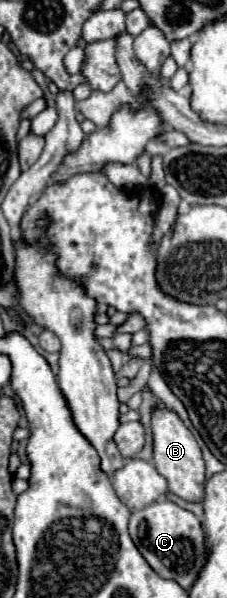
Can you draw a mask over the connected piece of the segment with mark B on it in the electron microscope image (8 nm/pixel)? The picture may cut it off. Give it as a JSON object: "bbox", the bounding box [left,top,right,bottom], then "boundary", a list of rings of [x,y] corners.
{"bbox":[151,409,205,501],"boundary":[[[151,409],[151,431],[153,431],[153,461],[157,471],[167,479],[167,489],[185,501],[203,501],[205,497],[205,463],[201,449],[193,433],[185,427],[181,417],[173,409]]]}

